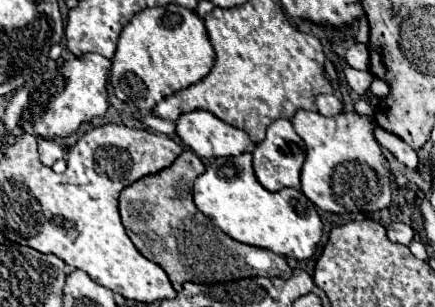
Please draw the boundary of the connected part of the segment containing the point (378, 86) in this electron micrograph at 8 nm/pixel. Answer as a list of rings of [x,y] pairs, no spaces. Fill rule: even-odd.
[[[373,79],[371,87],[369,87],[369,93],[373,97],[377,97],[377,99],[385,99],[389,95],[389,85],[385,81],[381,81],[381,79]]]

